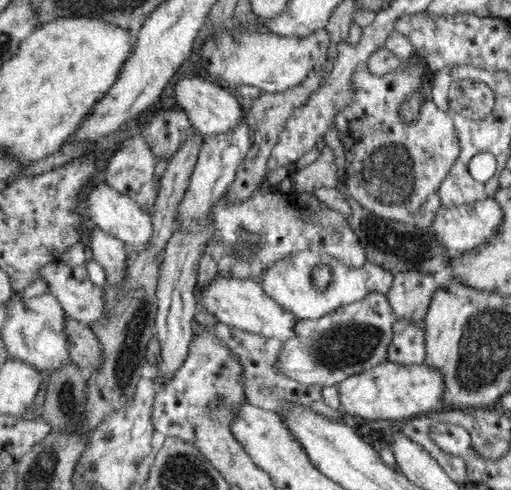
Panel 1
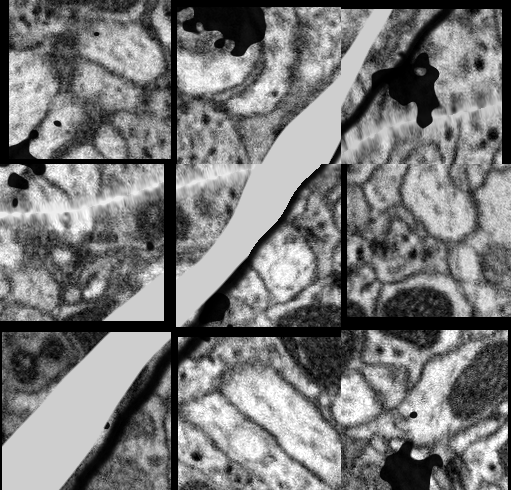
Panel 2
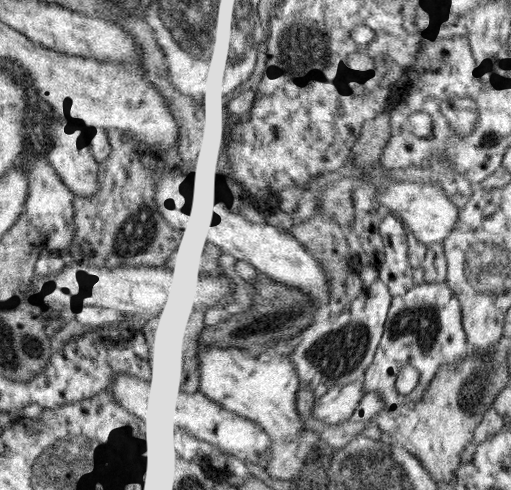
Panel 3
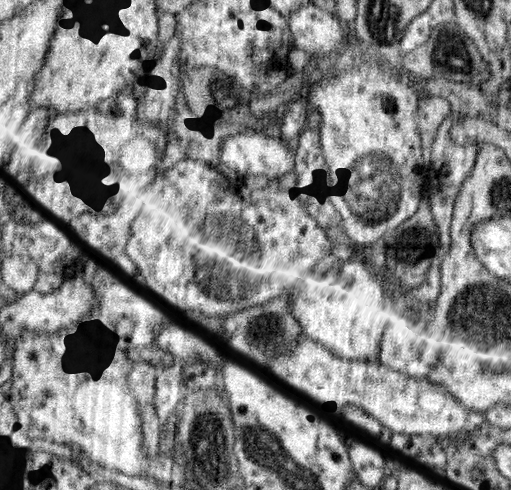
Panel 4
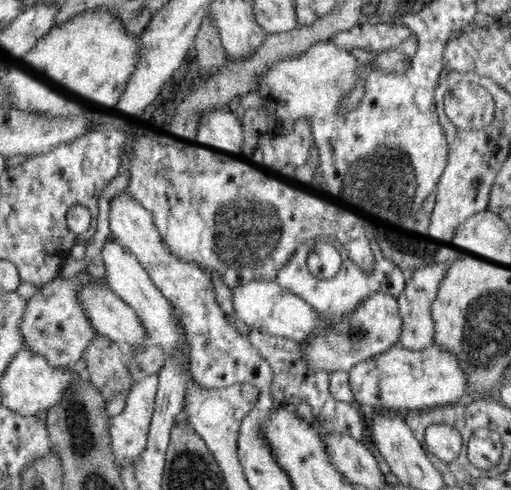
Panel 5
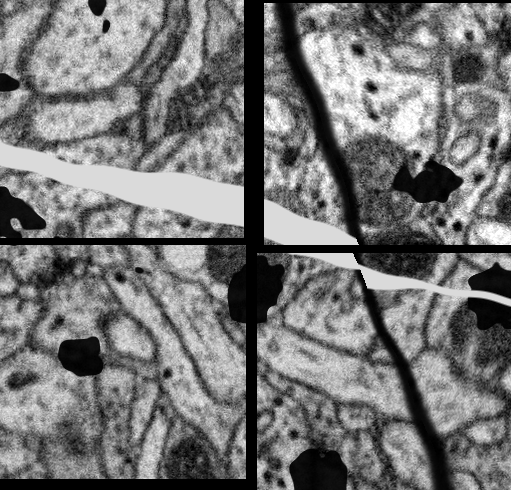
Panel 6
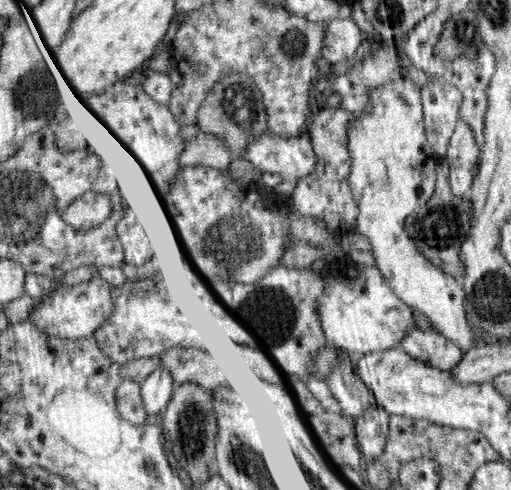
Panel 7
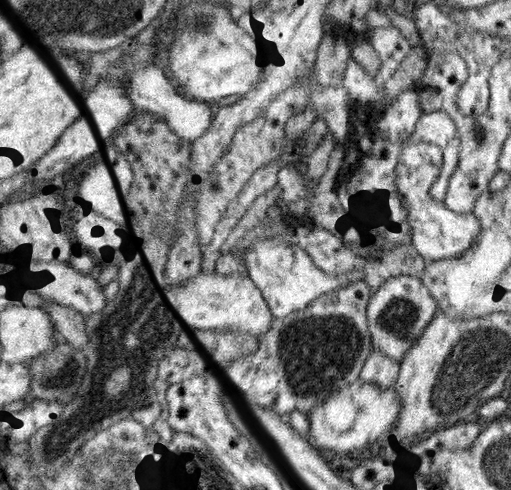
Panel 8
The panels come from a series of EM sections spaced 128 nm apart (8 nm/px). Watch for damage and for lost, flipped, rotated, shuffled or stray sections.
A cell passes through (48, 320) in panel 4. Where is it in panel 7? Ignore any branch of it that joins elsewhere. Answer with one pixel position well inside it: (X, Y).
(73, 312)

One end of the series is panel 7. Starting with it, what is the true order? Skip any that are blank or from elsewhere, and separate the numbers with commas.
7, 4, 6, 5, 1, 8, 2, 3

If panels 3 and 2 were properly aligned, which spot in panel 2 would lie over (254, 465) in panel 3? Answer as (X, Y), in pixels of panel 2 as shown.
(269, 475)

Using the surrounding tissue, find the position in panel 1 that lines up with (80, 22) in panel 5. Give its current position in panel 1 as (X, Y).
(91, 5)

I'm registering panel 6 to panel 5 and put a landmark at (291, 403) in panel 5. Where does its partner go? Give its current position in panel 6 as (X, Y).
(299, 433)

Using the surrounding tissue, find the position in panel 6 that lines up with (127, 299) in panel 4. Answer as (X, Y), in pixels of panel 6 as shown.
(109, 310)

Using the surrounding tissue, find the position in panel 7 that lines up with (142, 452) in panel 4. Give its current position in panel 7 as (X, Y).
(122, 464)

